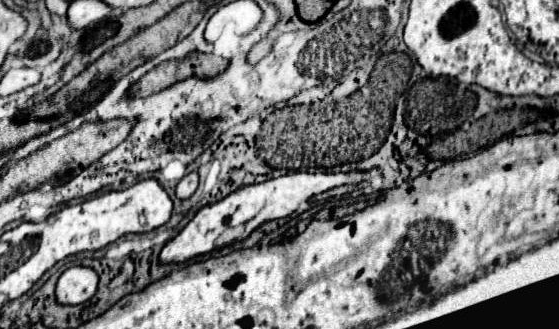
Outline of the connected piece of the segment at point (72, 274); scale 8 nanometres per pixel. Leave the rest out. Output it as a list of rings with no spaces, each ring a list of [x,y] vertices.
[[[70,267],[56,283],[56,301],[60,305],[80,305],[88,301],[98,287],[98,275],[90,267]]]

